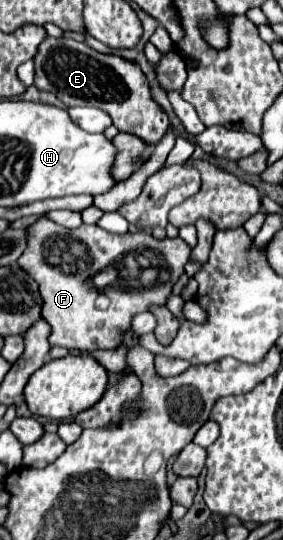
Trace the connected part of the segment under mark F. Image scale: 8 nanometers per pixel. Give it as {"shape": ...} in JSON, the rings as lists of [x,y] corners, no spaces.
{"shape":[[[43,217],[35,225],[31,225],[29,231],[31,231],[31,237],[27,239],[27,251],[19,257],[19,267],[25,269],[39,283],[39,291],[41,291],[41,297],[43,297],[43,319],[53,329],[51,331],[51,337],[49,337],[49,343],[51,345],[61,345],[61,347],[67,347],[67,349],[77,349],[81,353],[93,353],[97,349],[117,349],[121,345],[121,341],[123,341],[123,333],[127,329],[131,329],[133,315],[143,313],[143,311],[149,311],[153,305],[167,305],[167,299],[169,299],[169,295],[173,291],[173,285],[177,283],[179,275],[183,273],[183,265],[189,259],[189,245],[183,239],[179,239],[179,237],[177,239],[167,239],[167,237],[165,239],[155,239],[147,231],[115,235],[115,233],[109,233],[109,231],[101,229],[99,225],[81,225],[77,229],[65,229],[65,227],[53,223],[47,217]]]}

